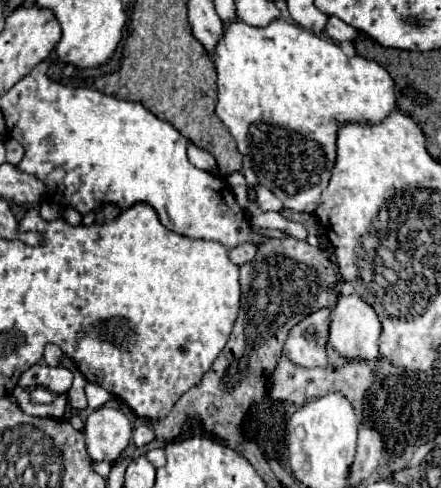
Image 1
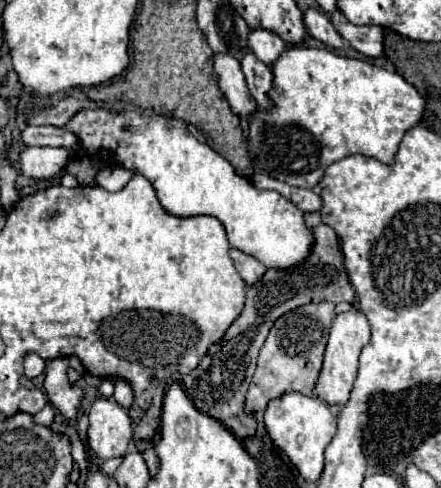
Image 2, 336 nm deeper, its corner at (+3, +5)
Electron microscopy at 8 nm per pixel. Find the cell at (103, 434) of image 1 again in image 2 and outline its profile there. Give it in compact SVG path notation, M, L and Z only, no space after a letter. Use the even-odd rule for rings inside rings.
M98 398L88 418L92 426L92 450L100 462L126 456L126 448L132 440L132 420L128 412L114 398Z

